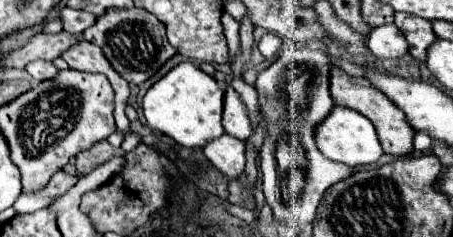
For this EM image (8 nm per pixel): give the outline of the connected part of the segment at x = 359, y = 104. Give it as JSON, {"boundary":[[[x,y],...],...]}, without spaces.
{"boundary":[[[335,68],[331,72],[331,96],[333,96],[335,104],[357,110],[359,114],[363,114],[365,118],[369,118],[373,122],[385,154],[407,156],[415,150],[413,148],[415,130],[411,128],[411,124],[407,124],[407,118],[403,116],[403,112],[399,112],[399,108],[395,108],[395,104],[391,104],[391,100],[387,100],[387,96],[383,96],[383,92],[379,92],[367,78],[353,78],[347,72],[343,72],[341,68]]]}

